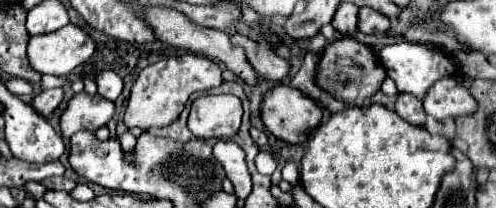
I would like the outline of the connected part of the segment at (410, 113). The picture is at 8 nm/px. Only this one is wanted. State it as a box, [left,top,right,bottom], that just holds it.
[396,92,426,126]

